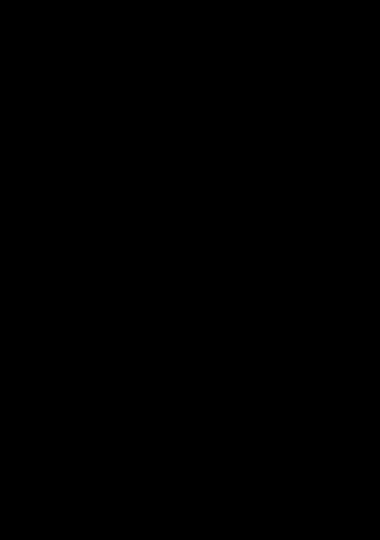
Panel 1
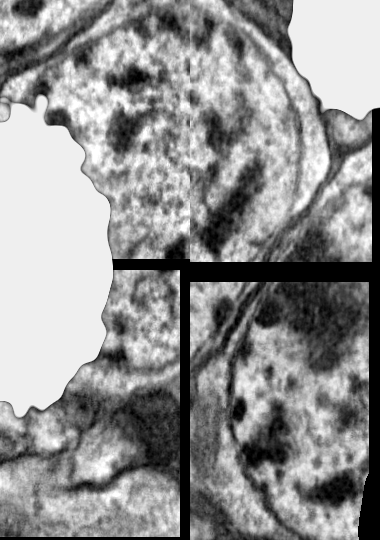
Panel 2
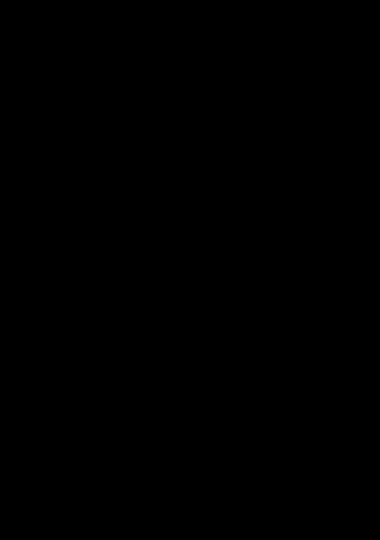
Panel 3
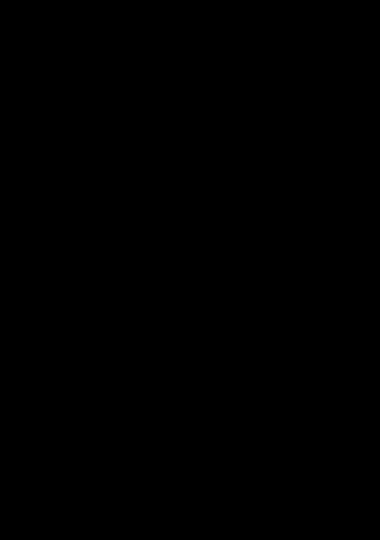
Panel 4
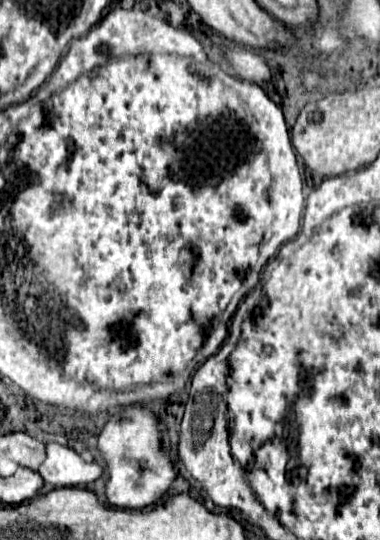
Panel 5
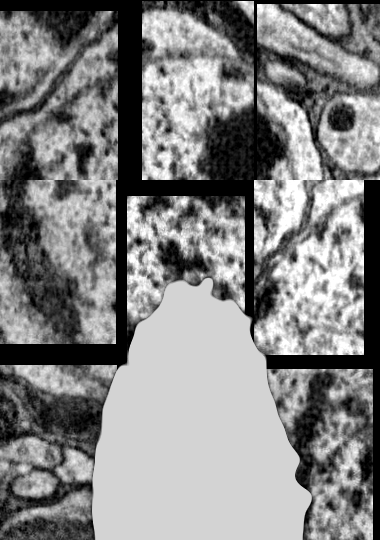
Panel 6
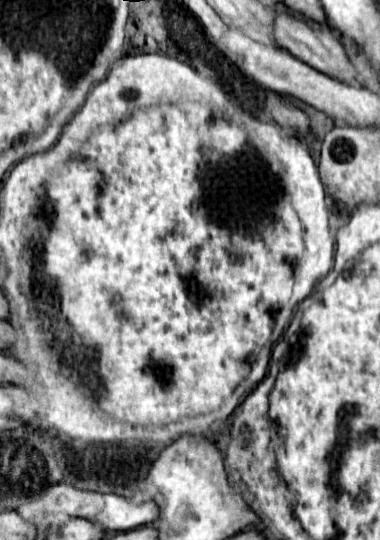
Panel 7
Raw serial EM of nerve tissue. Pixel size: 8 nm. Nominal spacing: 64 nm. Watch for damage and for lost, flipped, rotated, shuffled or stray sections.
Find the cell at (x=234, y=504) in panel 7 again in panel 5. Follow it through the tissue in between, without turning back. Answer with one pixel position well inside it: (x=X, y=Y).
(x=141, y=472)

